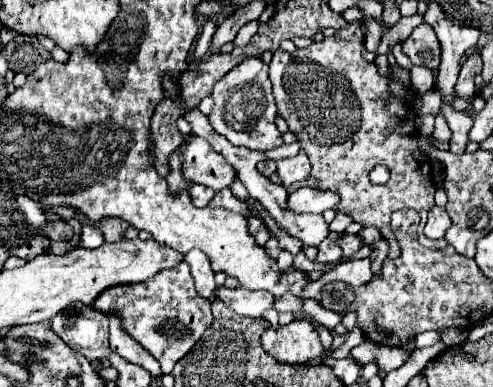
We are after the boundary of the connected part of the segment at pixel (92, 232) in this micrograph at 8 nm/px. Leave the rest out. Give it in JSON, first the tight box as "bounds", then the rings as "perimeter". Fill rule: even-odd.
{"bounds":[80,222,104,249],"perimeter":[[[80,222],[82,225],[82,236],[80,246],[84,248],[94,249],[103,244],[104,236],[98,228],[94,228],[89,224],[84,224],[84,222]]]}

